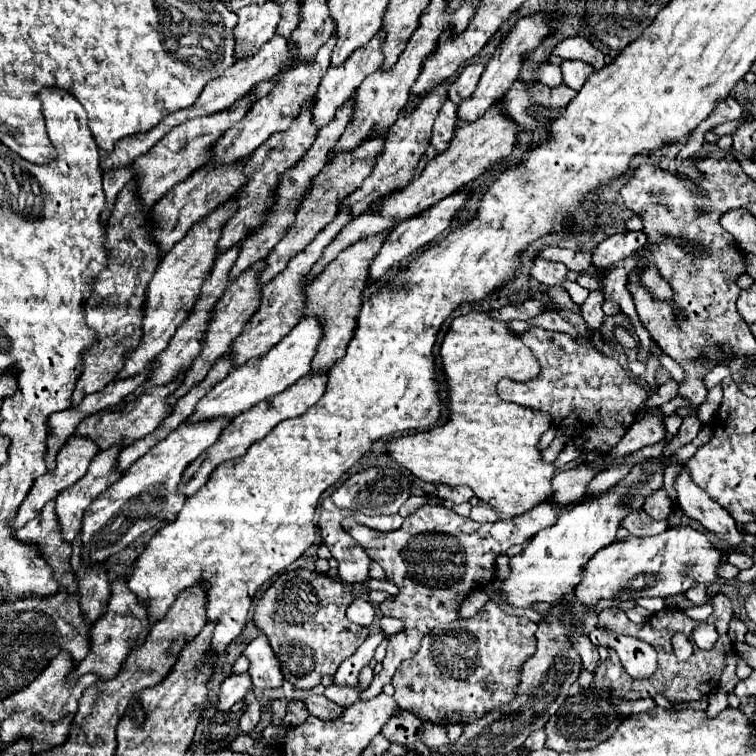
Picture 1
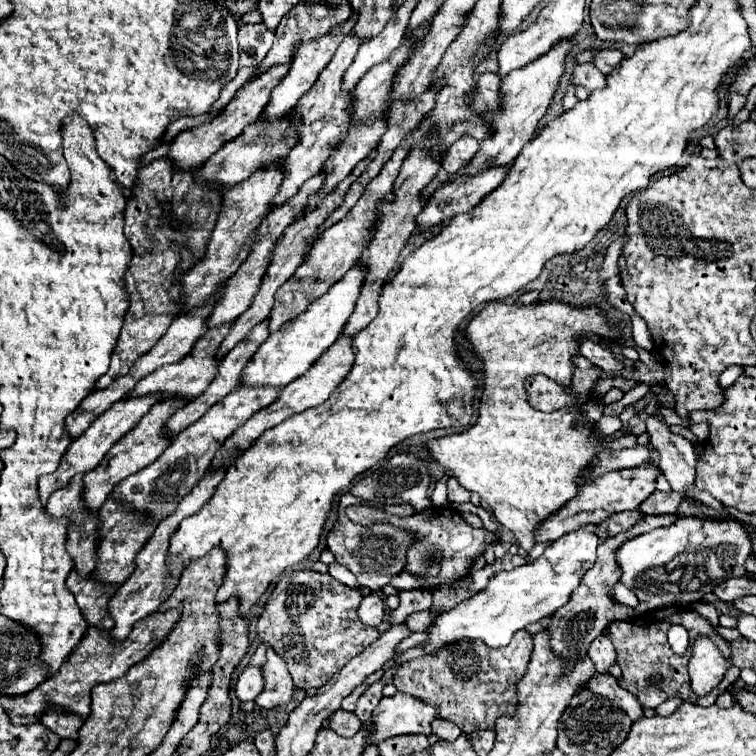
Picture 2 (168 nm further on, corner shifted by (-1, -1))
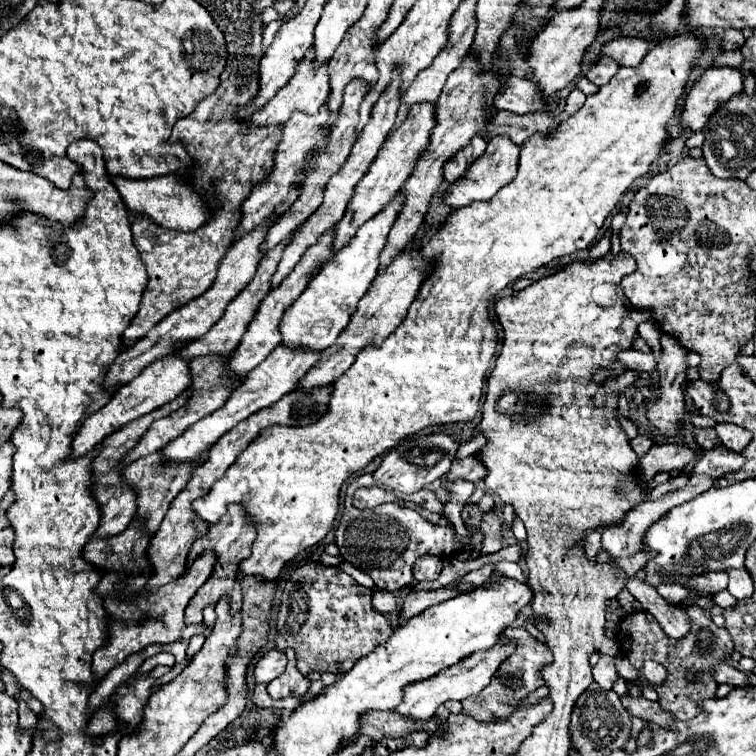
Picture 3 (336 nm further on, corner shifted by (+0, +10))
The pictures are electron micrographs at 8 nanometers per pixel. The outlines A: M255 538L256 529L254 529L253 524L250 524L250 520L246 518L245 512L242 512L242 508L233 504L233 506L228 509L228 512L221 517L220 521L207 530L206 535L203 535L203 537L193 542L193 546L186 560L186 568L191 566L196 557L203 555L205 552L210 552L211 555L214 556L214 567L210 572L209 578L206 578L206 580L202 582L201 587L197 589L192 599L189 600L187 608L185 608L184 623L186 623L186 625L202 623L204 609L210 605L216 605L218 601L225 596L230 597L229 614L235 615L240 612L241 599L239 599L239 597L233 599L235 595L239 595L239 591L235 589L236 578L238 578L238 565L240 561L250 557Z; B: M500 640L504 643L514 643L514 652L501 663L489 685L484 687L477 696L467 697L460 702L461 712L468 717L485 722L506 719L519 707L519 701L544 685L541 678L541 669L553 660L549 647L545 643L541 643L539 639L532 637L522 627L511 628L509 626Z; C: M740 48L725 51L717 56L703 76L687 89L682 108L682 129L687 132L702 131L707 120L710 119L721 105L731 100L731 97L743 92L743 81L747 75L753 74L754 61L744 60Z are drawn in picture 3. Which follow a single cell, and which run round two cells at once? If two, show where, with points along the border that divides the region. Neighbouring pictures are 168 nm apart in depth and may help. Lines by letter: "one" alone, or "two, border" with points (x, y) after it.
A: one
B: one
C: two, border (743, 59), (739, 66), (710, 66)

